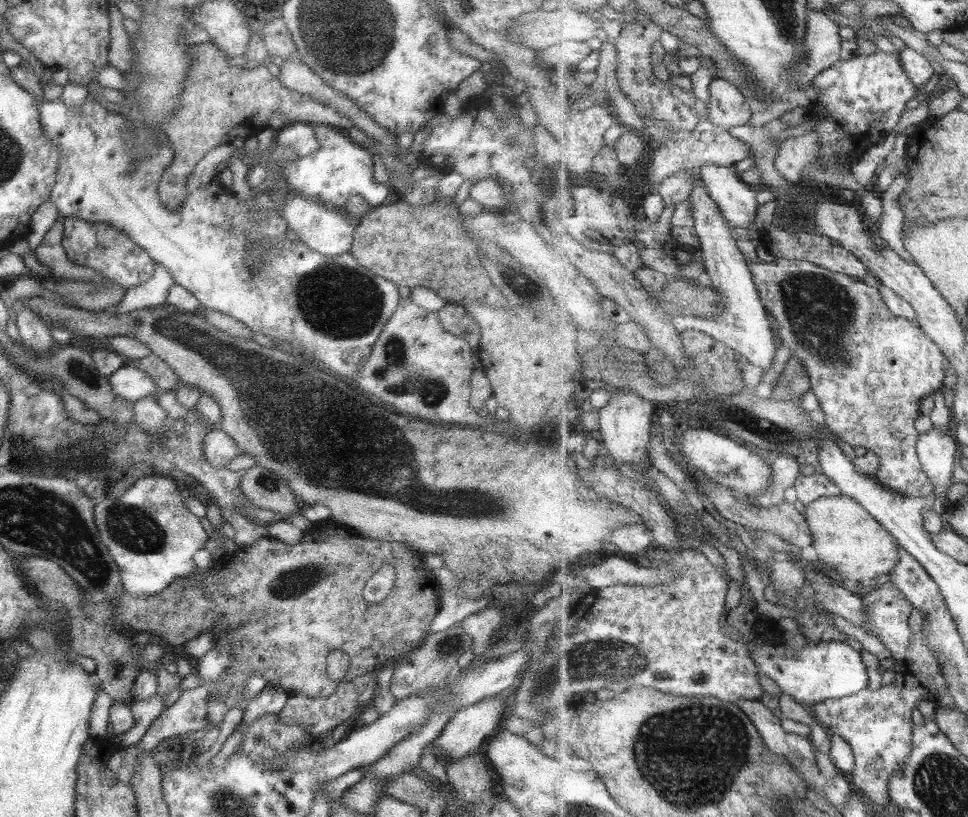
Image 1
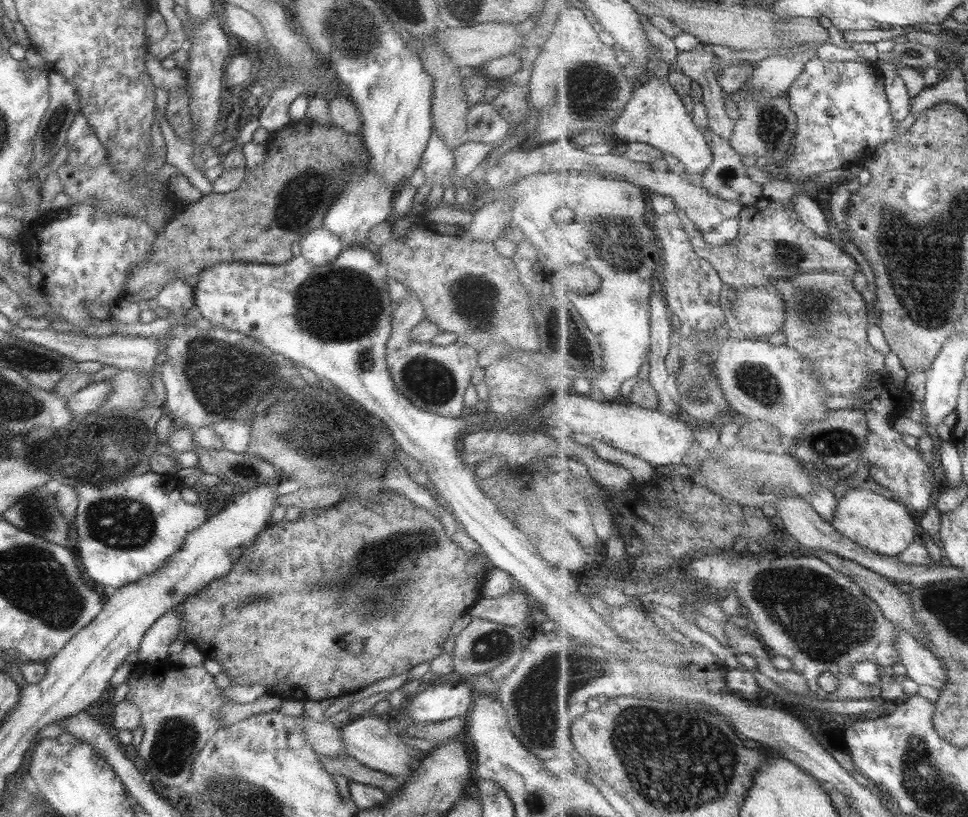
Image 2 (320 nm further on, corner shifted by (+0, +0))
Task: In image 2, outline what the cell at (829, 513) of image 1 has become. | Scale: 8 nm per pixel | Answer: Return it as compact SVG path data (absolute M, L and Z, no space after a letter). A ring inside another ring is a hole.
M853 488L847 490L838 502L837 512L831 524L845 536L861 546L879 554L896 557L918 540L917 520L911 514L911 508L901 501L871 490Z

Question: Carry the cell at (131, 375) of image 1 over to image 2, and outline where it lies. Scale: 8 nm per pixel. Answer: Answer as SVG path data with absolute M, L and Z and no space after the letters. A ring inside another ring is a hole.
M104 380L103 382L91 383L86 388L75 392L67 398L69 413L72 414L73 418L91 414L103 406L109 390L111 390L111 385L107 380Z

